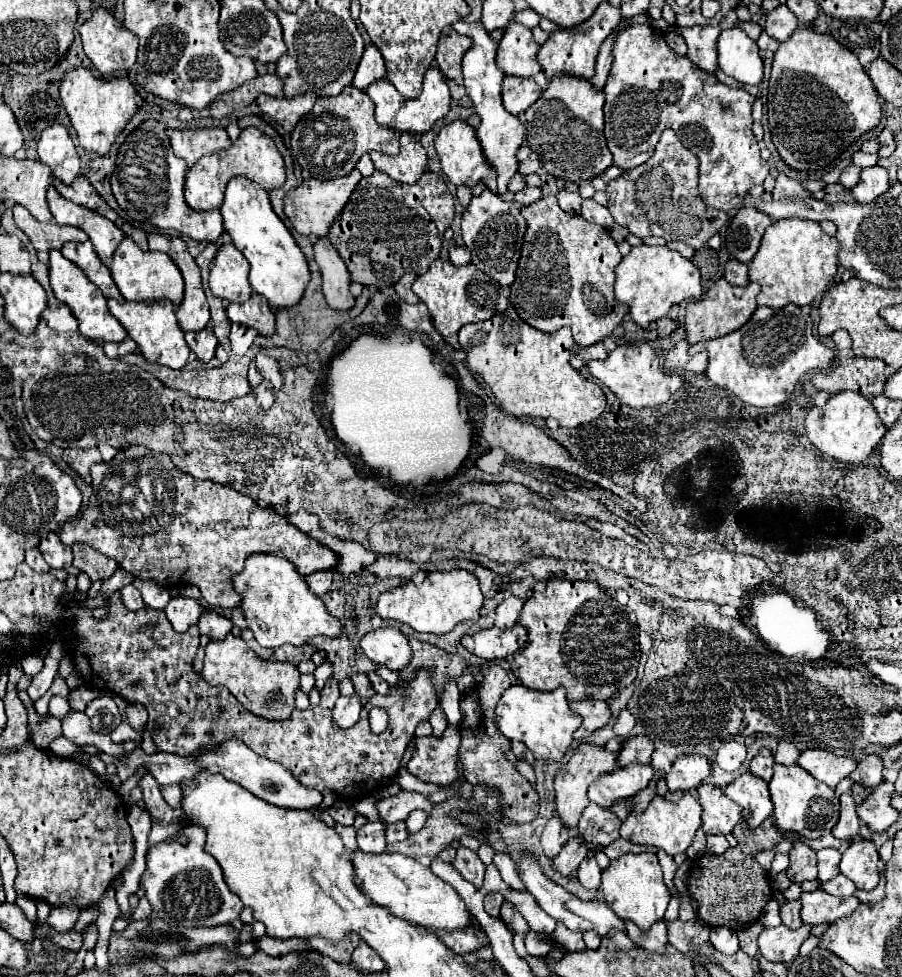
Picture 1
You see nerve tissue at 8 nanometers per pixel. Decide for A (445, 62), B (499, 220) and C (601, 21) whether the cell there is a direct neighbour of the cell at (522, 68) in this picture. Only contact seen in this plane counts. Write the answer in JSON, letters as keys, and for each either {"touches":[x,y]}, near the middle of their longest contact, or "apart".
{"A":"apart","B":"apart","C":{"touches":[538,59]}}

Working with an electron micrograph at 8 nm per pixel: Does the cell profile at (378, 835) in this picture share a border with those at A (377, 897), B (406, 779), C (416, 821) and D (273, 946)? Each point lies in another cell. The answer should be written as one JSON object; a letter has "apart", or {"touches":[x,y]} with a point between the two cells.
{"A":{"touches":[371,852]},"B":"apart","C":"apart","D":"apart"}

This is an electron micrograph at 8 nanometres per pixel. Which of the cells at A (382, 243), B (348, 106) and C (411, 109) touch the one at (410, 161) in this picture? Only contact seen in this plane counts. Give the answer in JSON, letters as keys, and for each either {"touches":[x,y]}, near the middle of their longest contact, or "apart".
{"A":{"touches":[397,180]},"B":{"touches":[389,154]},"C":{"touches":[409,132]}}

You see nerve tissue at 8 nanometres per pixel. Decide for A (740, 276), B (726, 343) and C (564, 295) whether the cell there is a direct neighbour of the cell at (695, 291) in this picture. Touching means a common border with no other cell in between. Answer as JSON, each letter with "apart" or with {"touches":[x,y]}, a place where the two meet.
{"A":"apart","B":"apart","C":{"touches":[613,288]}}

